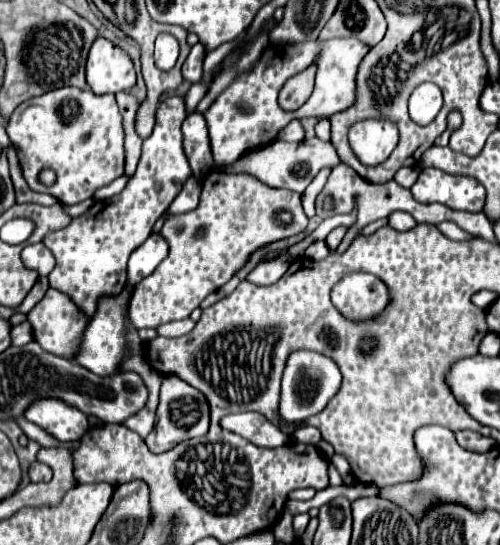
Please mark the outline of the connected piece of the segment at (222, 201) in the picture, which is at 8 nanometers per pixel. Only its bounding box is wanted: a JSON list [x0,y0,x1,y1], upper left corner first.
[129,173,307,327]

